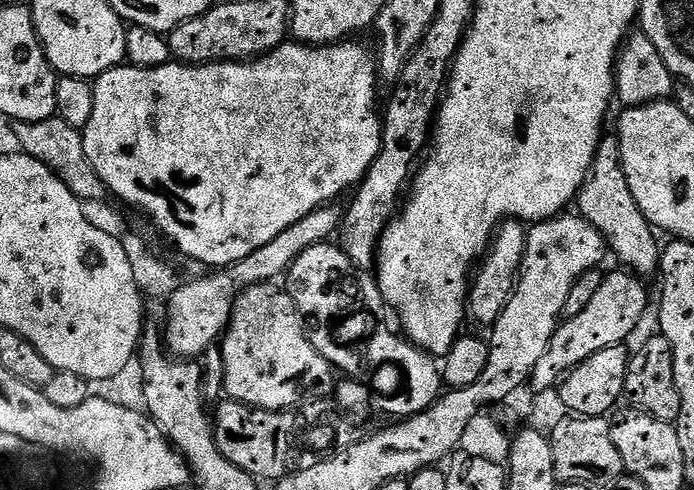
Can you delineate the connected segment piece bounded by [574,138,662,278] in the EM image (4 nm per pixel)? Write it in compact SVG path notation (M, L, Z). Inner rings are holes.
M601 139L592 168L588 171L574 204L575 207L580 207L577 208L579 215L603 234L607 251L611 255L613 252L624 263L621 265L627 271L640 278L657 275L662 248L659 243L656 245L657 233L642 214L642 210L638 210L634 194L630 194L630 185L626 183L626 170L622 170L620 161L620 143L616 139Z

